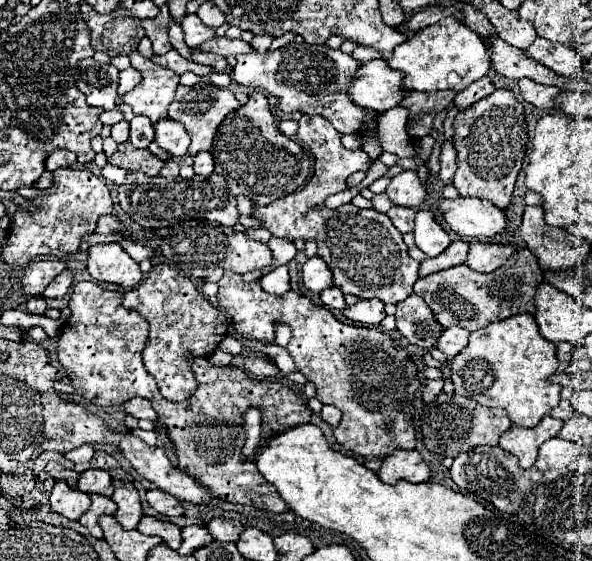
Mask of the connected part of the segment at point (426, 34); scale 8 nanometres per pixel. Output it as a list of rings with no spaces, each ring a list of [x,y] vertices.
[[[446,17],[436,25],[428,25],[414,33],[408,41],[398,45],[392,51],[390,67],[404,73],[404,87],[410,91],[438,91],[438,89],[452,89],[462,91],[472,81],[484,77],[490,69],[490,55],[482,39],[470,31],[464,23],[456,17]]]

